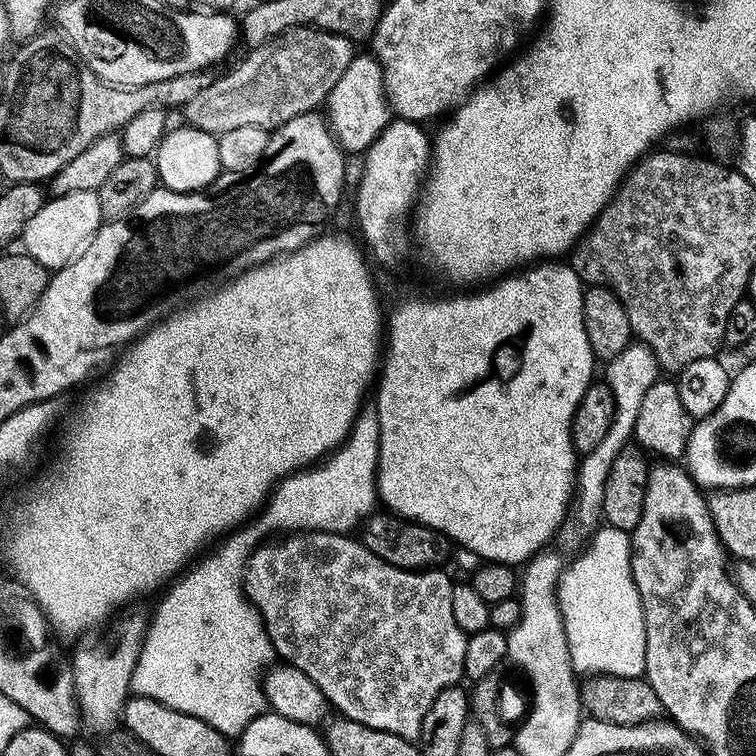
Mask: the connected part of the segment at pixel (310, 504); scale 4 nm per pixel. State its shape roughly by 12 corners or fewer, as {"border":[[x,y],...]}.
{"border":[[378,414],[163,593],[131,691],[238,738],[274,649],[244,594],[276,533],[378,504]]}

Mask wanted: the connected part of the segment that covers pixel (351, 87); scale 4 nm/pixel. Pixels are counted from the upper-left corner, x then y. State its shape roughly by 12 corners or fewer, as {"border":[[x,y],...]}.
{"border":[[353,55],[324,114],[342,152],[367,151],[392,119],[374,56]]}

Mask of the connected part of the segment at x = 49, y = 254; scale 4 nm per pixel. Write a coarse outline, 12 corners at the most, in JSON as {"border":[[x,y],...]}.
{"border":[[98,192],[45,199],[23,251],[62,269],[102,221]]}

